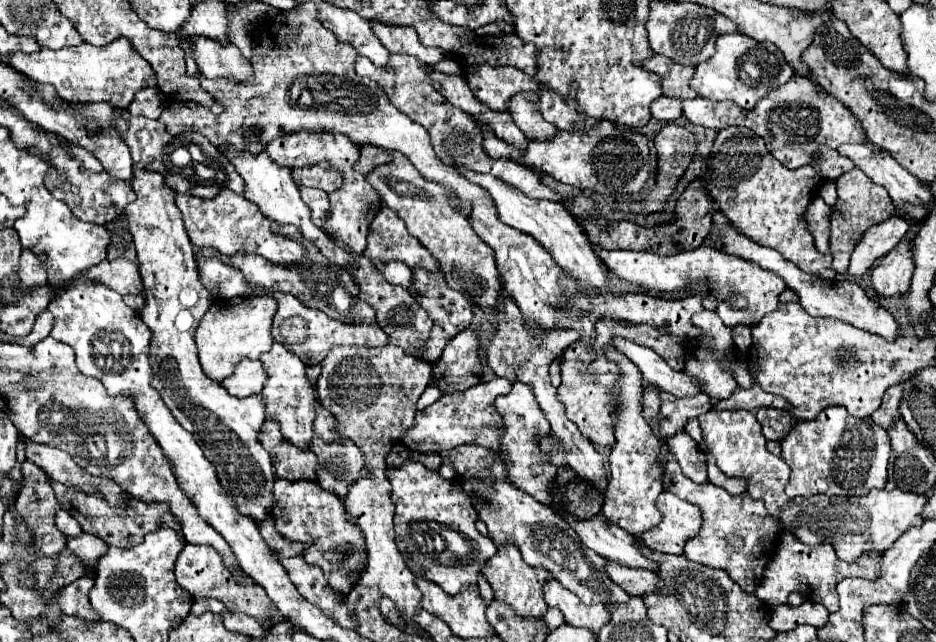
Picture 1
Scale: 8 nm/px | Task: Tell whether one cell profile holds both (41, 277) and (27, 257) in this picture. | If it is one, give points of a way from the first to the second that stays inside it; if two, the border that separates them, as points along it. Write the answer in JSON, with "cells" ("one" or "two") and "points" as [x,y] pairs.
{"cells":"one","points":[[29,272]]}

